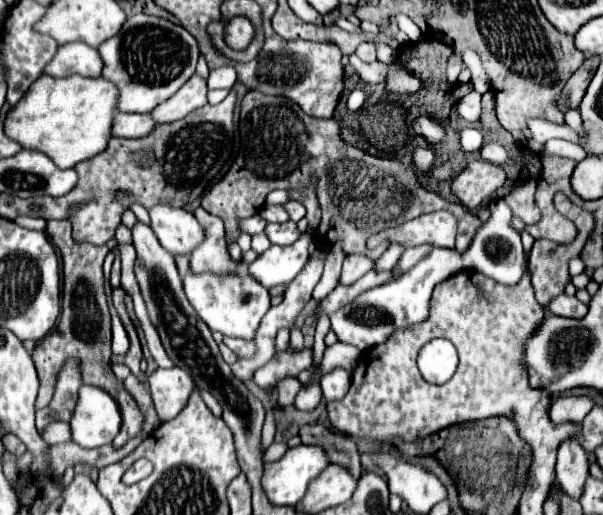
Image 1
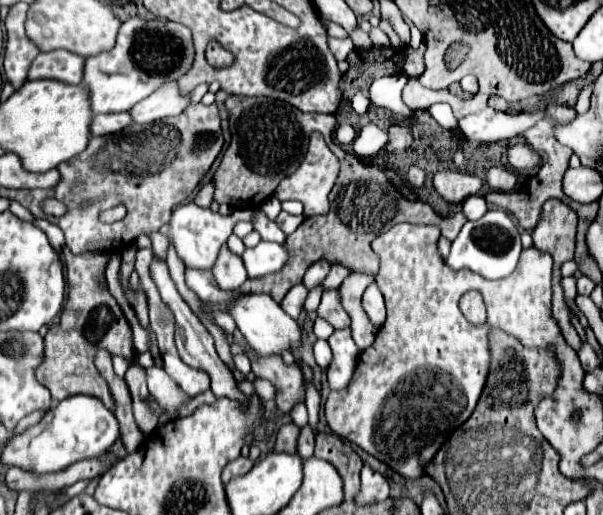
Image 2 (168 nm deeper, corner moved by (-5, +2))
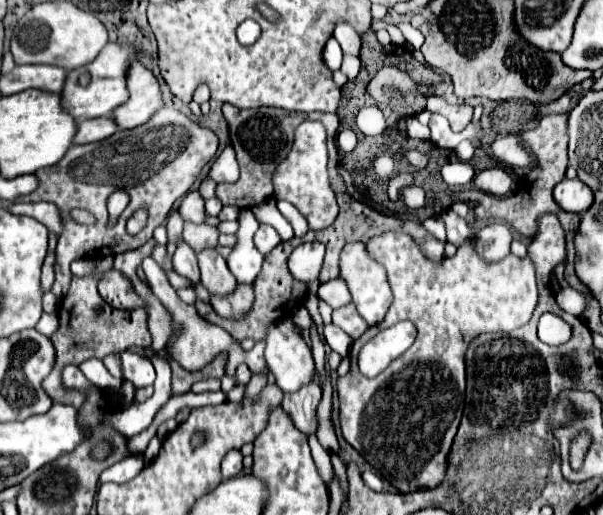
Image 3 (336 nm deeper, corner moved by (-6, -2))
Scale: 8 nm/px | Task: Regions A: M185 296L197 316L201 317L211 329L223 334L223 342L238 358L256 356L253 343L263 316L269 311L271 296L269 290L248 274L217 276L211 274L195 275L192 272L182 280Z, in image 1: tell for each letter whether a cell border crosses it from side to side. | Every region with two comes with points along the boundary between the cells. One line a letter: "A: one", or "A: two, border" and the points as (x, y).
A: two, border (223, 336), (240, 337), (252, 342)

